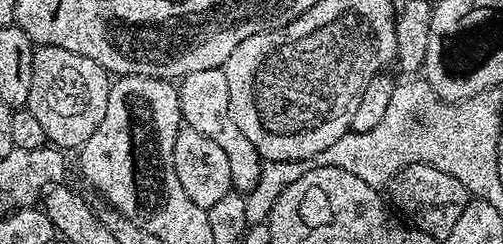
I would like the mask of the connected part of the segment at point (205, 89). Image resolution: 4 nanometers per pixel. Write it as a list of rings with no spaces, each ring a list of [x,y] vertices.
[[[220,66],[215,68],[190,69],[189,75],[179,82],[181,92],[181,112],[186,123],[193,125],[204,134],[209,134],[220,144],[231,160],[231,174],[234,187],[238,191],[248,192],[259,180],[263,167],[263,157],[257,146],[248,138],[246,131],[237,123],[231,110],[231,88],[227,76]]]

